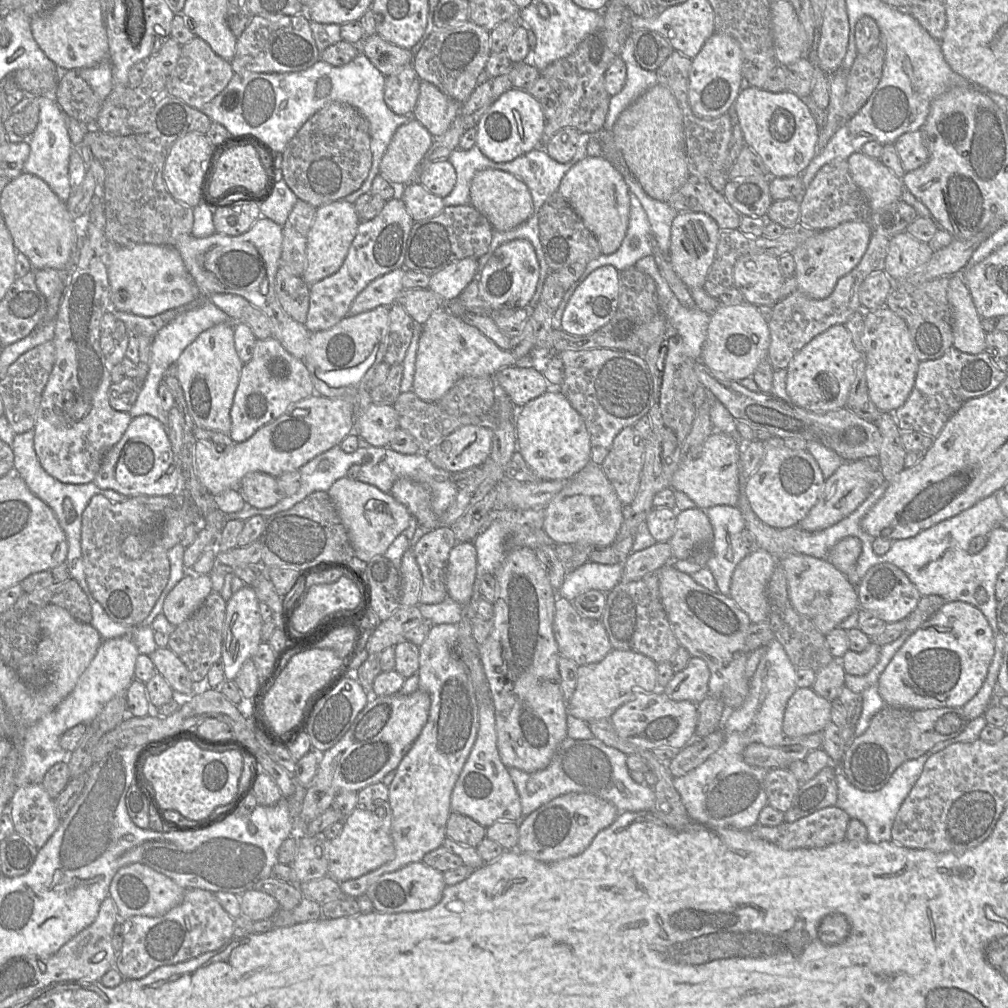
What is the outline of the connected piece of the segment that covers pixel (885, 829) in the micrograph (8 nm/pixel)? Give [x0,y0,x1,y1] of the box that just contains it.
[835,716,988,843]

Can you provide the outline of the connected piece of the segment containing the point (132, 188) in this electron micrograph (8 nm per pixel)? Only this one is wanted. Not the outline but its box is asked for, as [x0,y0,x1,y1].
[83,96,212,247]

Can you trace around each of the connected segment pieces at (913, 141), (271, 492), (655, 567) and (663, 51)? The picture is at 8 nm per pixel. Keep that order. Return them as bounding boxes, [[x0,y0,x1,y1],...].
[[894,130,929,172],[238,471,285,509],[621,542,672,583],[630,30,675,71]]

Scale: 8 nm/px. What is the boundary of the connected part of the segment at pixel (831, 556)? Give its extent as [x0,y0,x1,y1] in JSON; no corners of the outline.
[825,536,861,586]

